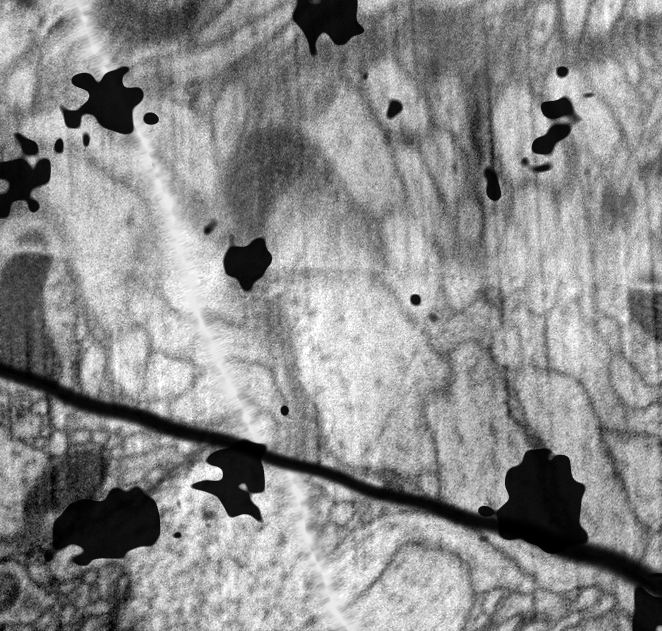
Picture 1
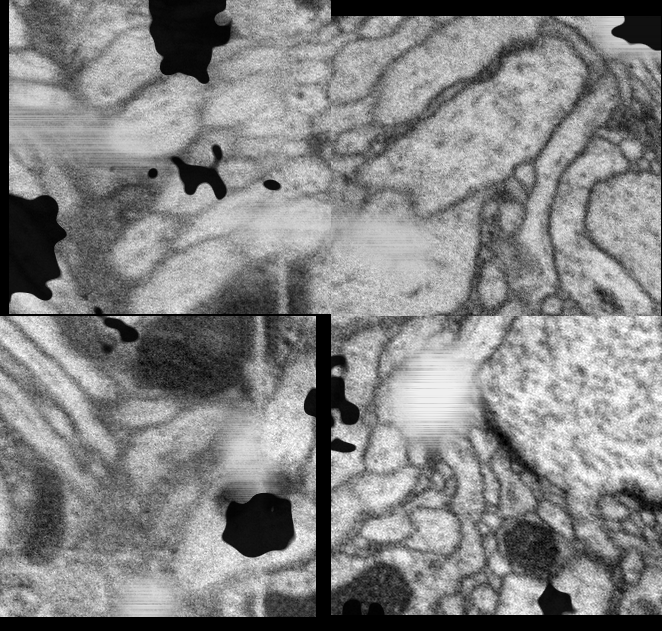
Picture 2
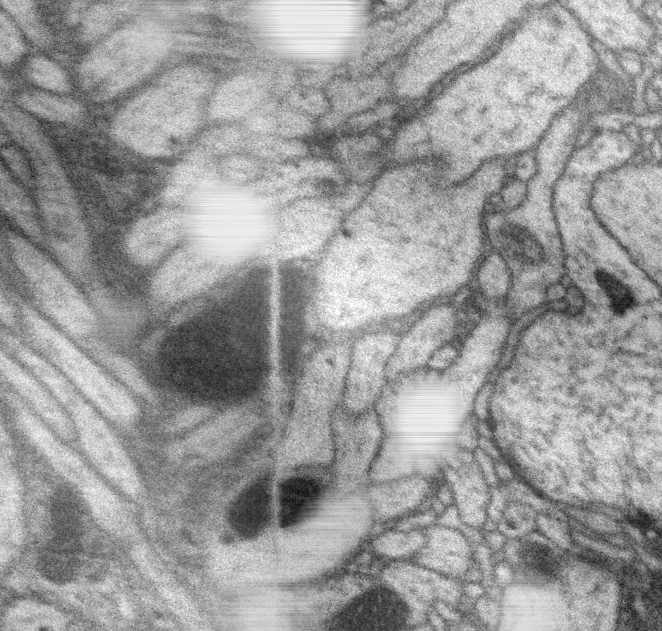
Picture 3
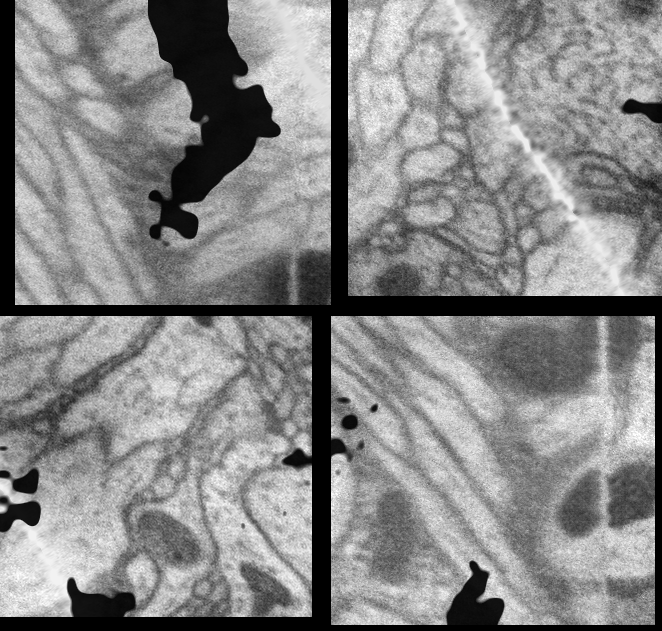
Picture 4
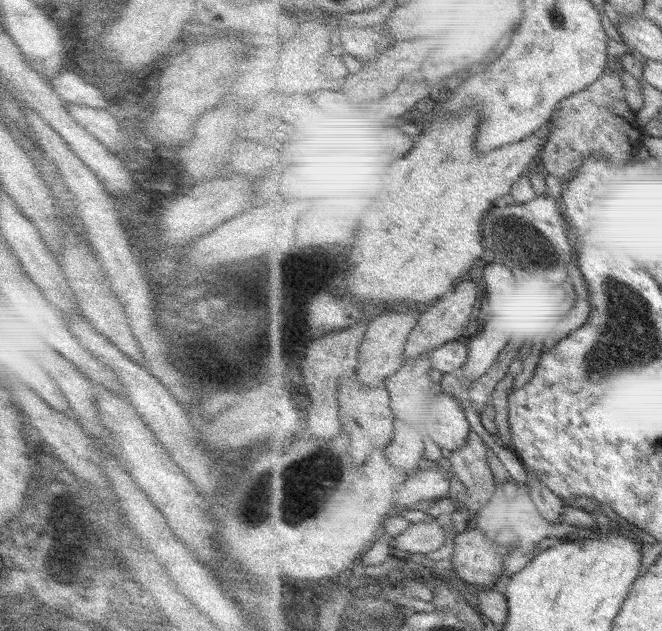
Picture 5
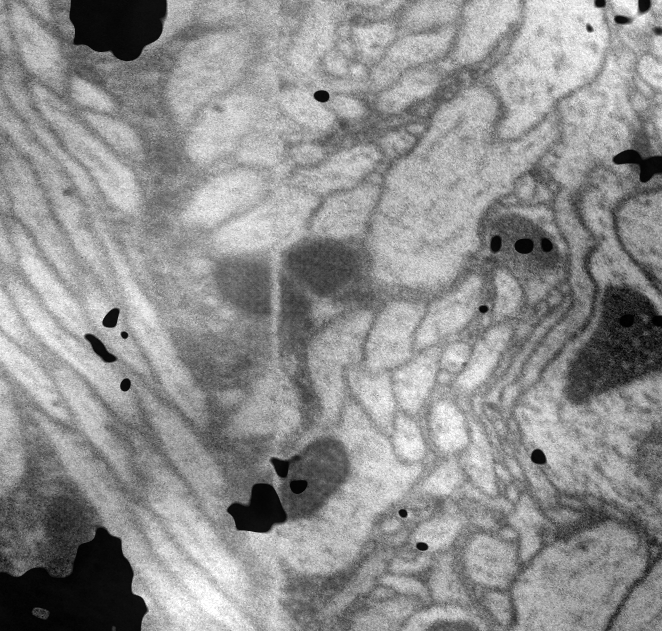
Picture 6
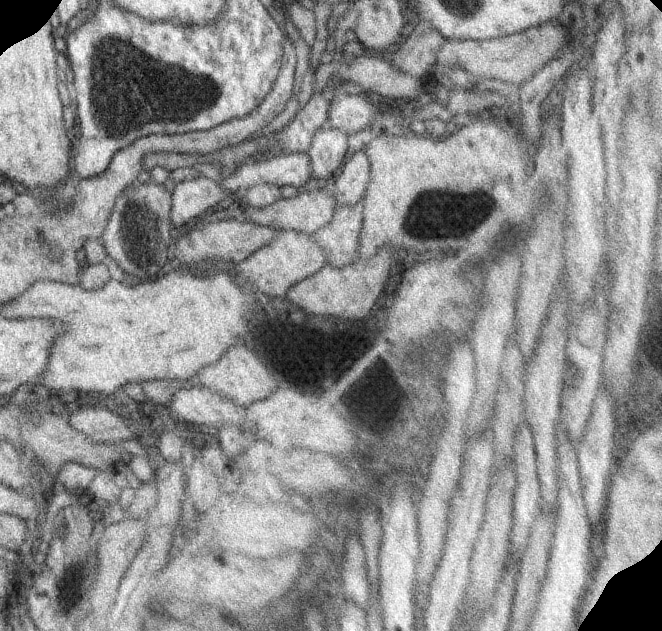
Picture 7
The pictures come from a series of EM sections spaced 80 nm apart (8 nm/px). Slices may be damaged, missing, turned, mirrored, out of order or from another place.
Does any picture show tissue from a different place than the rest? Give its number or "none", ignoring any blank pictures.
none

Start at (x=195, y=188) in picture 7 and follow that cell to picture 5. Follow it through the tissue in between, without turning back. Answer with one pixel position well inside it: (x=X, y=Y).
(x=502, y=284)

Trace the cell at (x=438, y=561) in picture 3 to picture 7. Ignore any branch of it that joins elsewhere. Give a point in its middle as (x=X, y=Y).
(x=377, y=20)

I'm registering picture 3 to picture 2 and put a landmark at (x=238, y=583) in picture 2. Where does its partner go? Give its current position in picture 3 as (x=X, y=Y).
(x=253, y=597)

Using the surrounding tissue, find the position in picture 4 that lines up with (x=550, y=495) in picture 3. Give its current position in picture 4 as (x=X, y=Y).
(x=559, y=154)

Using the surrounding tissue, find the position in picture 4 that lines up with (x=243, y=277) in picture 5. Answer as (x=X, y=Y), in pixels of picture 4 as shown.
(x=261, y=273)

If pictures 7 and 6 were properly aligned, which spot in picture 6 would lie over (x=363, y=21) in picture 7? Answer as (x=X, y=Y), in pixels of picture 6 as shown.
(x=510, y=552)

